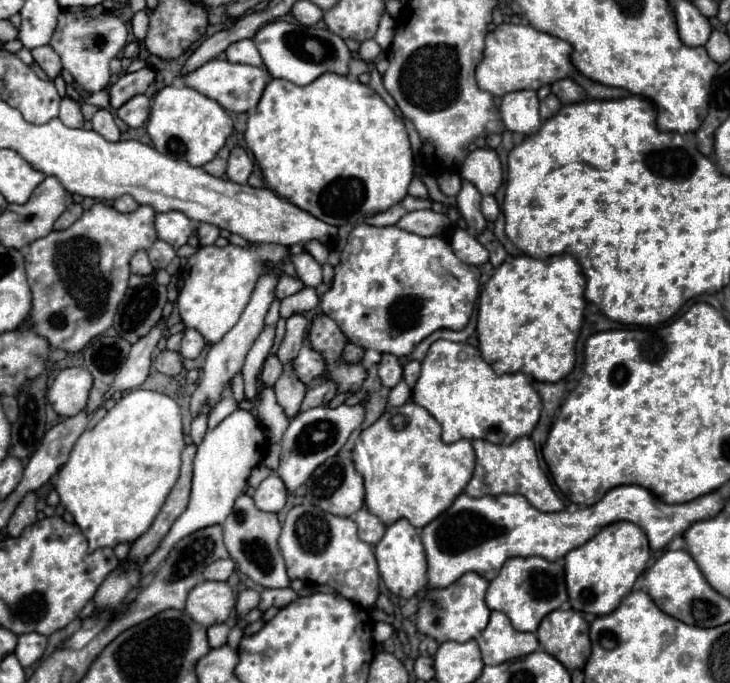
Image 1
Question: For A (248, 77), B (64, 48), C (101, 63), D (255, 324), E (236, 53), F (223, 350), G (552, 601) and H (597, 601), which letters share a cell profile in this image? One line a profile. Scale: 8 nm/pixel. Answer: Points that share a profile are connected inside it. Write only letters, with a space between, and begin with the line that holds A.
A
B C
D F
E
G
H

